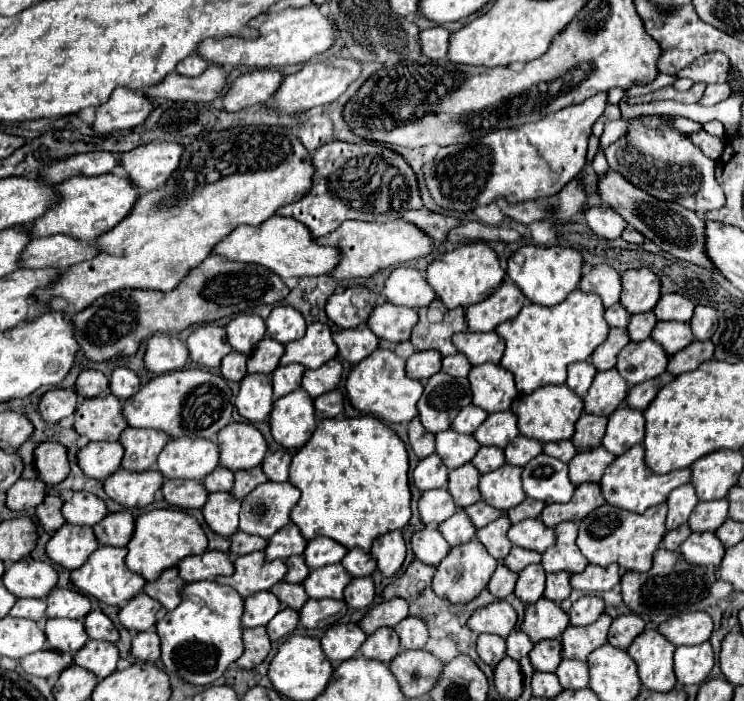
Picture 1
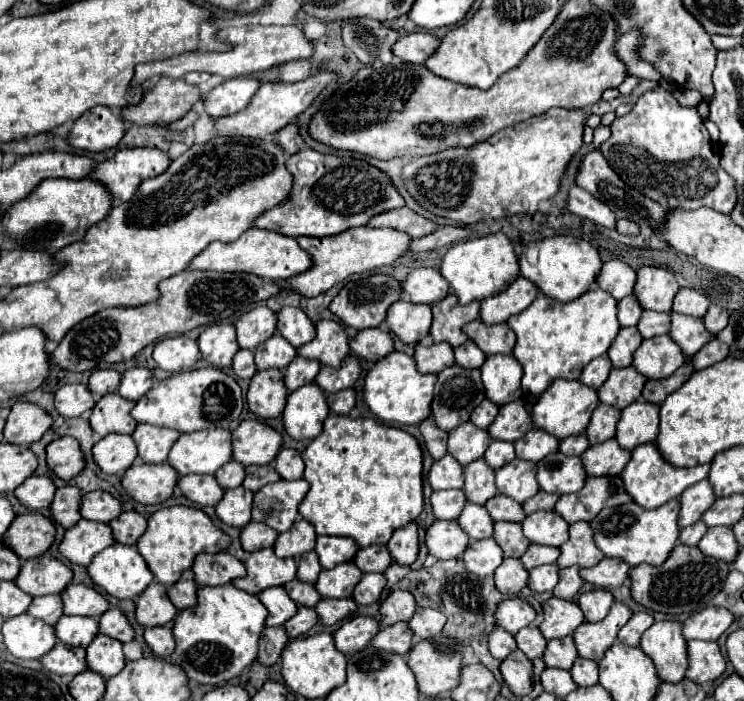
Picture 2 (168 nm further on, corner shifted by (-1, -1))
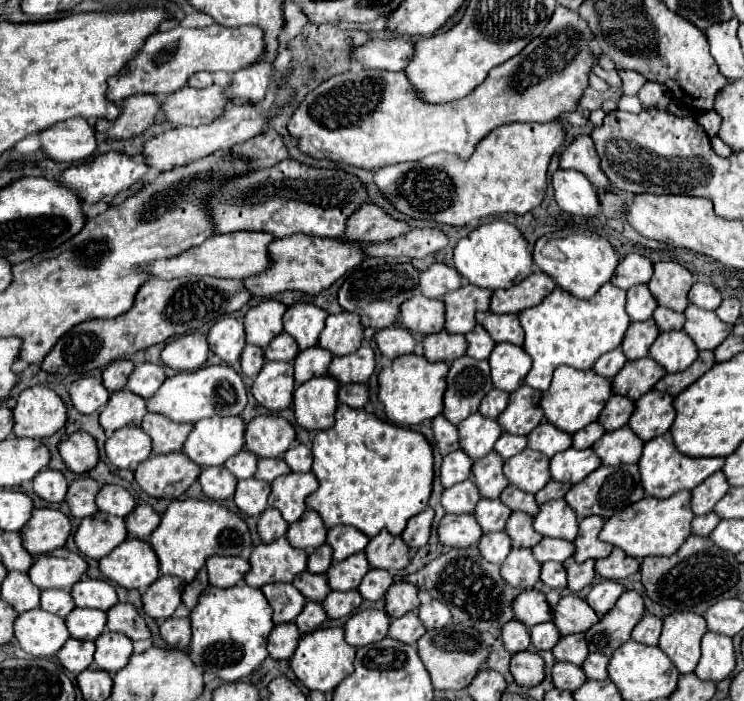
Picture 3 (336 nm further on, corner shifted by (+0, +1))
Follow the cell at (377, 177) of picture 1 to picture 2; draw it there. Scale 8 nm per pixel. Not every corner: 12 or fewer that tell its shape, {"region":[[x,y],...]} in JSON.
{"region":[[301,148],[255,228],[335,236],[405,200],[363,160]]}

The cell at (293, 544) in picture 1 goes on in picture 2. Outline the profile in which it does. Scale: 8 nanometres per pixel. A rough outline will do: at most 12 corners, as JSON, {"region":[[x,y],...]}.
{"region":[[299,516],[279,534],[279,558],[301,556],[315,548],[313,524]]}

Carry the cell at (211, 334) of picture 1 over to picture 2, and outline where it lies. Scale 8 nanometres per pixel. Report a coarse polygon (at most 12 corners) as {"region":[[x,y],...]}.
{"region":[[215,324],[201,332],[203,360],[229,368],[239,350],[233,324]]}

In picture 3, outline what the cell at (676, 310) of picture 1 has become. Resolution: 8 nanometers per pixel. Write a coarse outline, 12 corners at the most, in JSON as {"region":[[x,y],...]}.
{"region":[[696,282],[688,302],[716,310],[722,298],[712,284]]}

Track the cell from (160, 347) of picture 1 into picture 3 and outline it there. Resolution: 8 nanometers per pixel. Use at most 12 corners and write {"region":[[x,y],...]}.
{"region":[[200,332],[168,342],[162,362],[172,370],[196,370],[208,360]]}

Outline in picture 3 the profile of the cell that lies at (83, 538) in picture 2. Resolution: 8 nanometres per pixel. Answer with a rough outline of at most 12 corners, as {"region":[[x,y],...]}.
{"region":[[96,512],[74,542],[84,556],[108,556],[128,534],[122,518]]}

